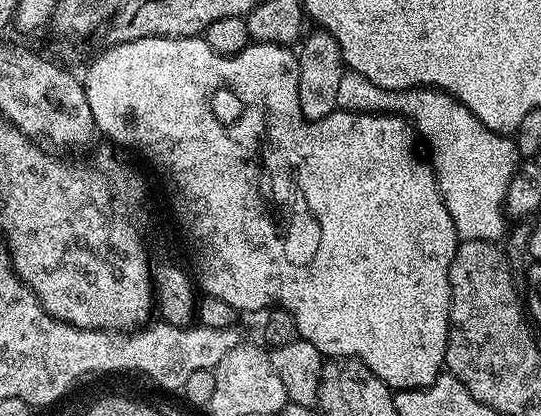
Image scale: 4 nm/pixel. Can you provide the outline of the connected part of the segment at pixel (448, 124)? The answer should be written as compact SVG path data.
M347 71L341 77L341 86L337 88L339 107L345 111L370 111L372 113L394 113L406 117L415 128L418 138L427 142L431 150L429 162L435 168L435 180L439 186L441 197L445 201L445 209L449 209L449 217L453 217L453 225L457 229L460 240L480 239L486 243L495 243L504 238L509 227L509 219L505 214L505 197L511 184L511 178L521 163L519 150L515 147L514 138L498 135L493 129L481 125L465 105L461 105L446 91L434 87L414 87L408 91L390 91L373 85L356 71Z

